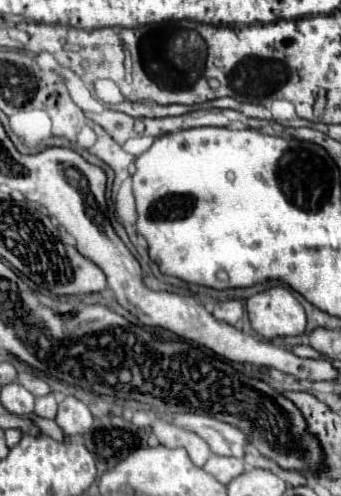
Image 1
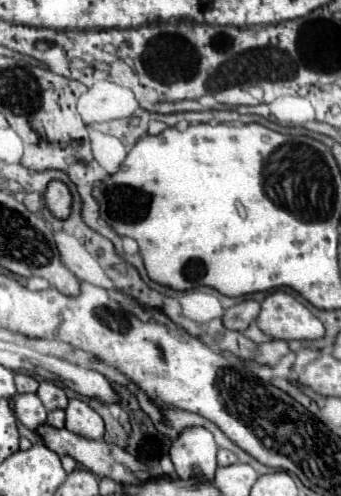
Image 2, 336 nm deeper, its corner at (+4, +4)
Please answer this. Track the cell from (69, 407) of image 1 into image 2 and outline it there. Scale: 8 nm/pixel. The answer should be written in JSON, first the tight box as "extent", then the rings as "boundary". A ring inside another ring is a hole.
{"extent":[65,400,105,440],"boundary":[[[71,400],[65,414],[67,414],[65,428],[69,432],[79,434],[83,438],[91,438],[91,440],[103,438],[103,434],[105,434],[103,420],[89,404],[85,404],[81,400]]]}

